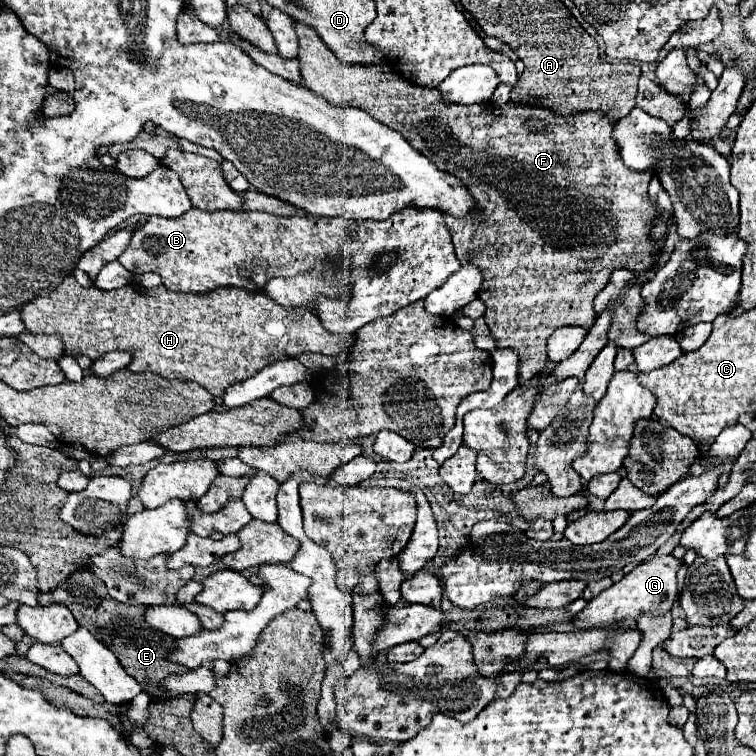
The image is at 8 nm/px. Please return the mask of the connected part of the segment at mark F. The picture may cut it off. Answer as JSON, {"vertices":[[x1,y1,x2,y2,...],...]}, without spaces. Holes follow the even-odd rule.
{"vertices":[[297,23,297,37,299,37,299,63,301,63,301,75,303,75,303,83,307,89,311,89,315,95,323,97,327,103,333,103,337,107,359,107,363,111,367,111,373,119,377,119,379,123,387,125,389,129,397,129,401,131,401,135,417,149,421,151,427,159,431,159,441,171,447,171,455,177,459,177,463,181,463,185,467,187,467,191,471,193,471,197,475,199,475,215,469,217,453,217,449,213,443,213,443,219,451,231,453,237,453,245,455,245,455,253,457,259,461,261,461,265,475,265,481,269,483,275,483,283,479,289,479,299,485,303,485,323,491,331,491,335,497,341,497,347,513,347,519,351,519,379,521,383,529,381,531,377,535,377,547,361,547,339,551,337,551,333,559,327,565,325,581,325,585,329,589,329,595,321,595,311,593,311,593,297,599,293,599,289,603,289,603,285,607,285,609,275,613,269,625,267,629,271,635,273,645,273,647,269,651,269,657,263,657,253,661,251,661,247,651,245,649,241,649,229,651,229,651,221,655,219,655,207,647,197,647,185,653,177,651,171,633,171,629,167,623,165,619,153,617,153,617,145,615,139,611,139,611,129,613,129,613,121,609,121,607,117,603,117,601,113,595,111,587,111,587,113,573,113,569,117,561,117,555,115,549,109,537,109,537,107,527,107,527,105,517,105,517,103,505,103,505,105,495,105,495,103,483,103,483,105,449,105,443,103,439,97,437,89,429,89,429,87,421,87,421,85,413,85,409,81,405,81,401,75,397,73,387,73,381,71,385,69,383,65,361,65,361,63,343,63,339,61,339,57,335,57,335,53,321,41,321,37,315,33,315,29,311,29,309,25],[525,117,541,117,543,121,547,121,547,131,543,133,533,133,523,125]]}

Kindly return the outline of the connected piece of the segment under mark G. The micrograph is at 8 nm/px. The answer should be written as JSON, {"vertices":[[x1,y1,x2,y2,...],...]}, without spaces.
{"vertices":[[665,555,665,557,649,557,647,561,639,563,631,573,627,573,621,581,613,583,609,589,601,591,593,597,587,607,575,615,577,629,593,629,593,627,615,627,619,621,629,619,635,621,639,613,665,613,671,609,675,595,677,595,677,571,683,567,683,561]]}

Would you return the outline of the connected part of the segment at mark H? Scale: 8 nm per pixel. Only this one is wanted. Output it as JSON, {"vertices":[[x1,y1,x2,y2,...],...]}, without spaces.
{"vertices":[[67,275,61,285,47,297,37,297,35,301,19,307,25,331,43,333,43,335,59,335,63,341,65,355,87,355,89,359,97,359,109,351,127,351,131,353,131,363,127,369,131,373,157,373,165,379,185,379,195,381,205,387,213,397,223,397,223,391,229,383,251,377,255,371,263,367,297,357,301,353,321,353,321,355,341,355,349,353,355,335,335,335,329,333,317,315,309,309,299,307,283,307,277,305,263,291,247,291,239,287,221,287,209,293,177,293,169,291,163,285,145,289,137,285,125,285,121,289,103,291,99,287,83,289,77,285,73,275]]}

